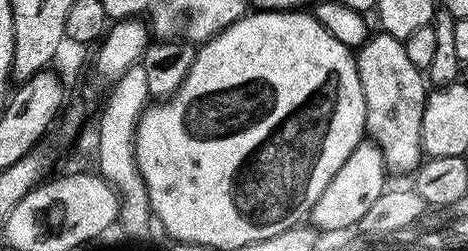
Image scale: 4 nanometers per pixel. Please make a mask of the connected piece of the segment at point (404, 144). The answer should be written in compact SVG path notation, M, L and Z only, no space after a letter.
M386 34L372 35L364 48L358 49L359 77L365 90L367 136L378 146L387 163L388 173L411 172L424 163L423 123L429 84L419 73L404 41Z

